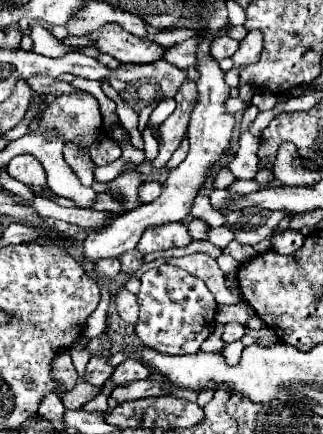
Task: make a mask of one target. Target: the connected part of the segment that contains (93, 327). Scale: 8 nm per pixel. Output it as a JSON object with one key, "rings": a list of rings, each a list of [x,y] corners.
{"rings":[[[102,285],[100,287],[101,299],[97,309],[90,315],[84,329],[85,335],[92,339],[104,333],[106,327],[106,316],[108,308],[110,307],[110,301],[112,301],[112,291]]]}

